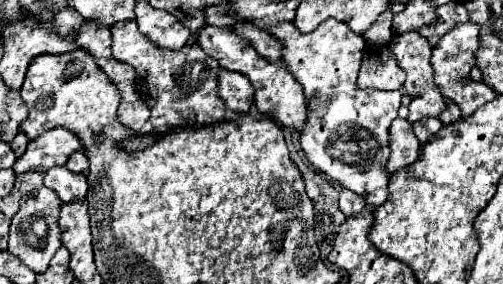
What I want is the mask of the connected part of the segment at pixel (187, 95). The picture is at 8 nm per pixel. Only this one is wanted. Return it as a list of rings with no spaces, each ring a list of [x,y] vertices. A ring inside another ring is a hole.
[[[121,21],[111,27],[113,57],[135,67],[137,89],[151,109],[151,125],[159,131],[179,127],[217,127],[225,123],[225,103],[217,95],[217,71],[221,65],[205,55],[199,45],[185,45],[179,51],[161,49],[139,33],[135,21]]]

